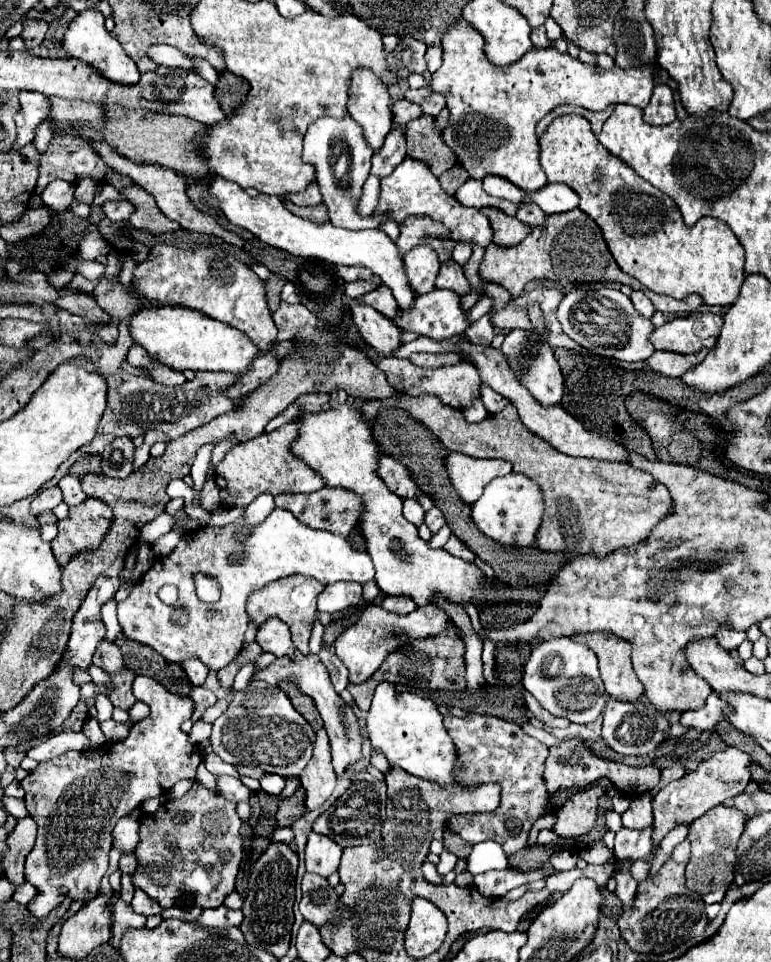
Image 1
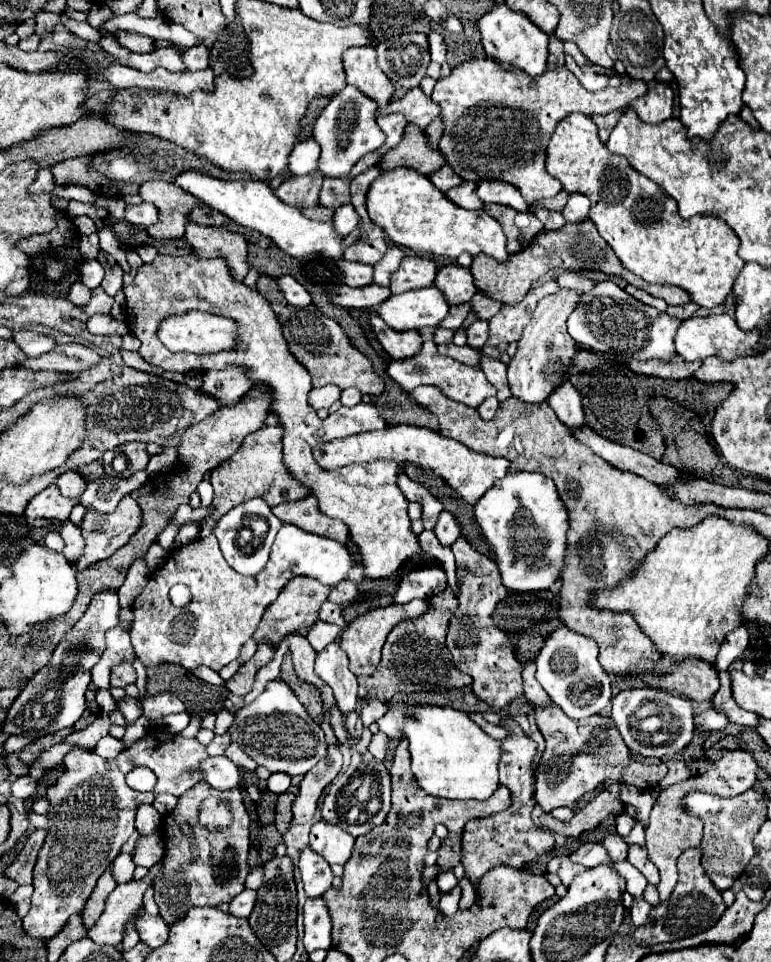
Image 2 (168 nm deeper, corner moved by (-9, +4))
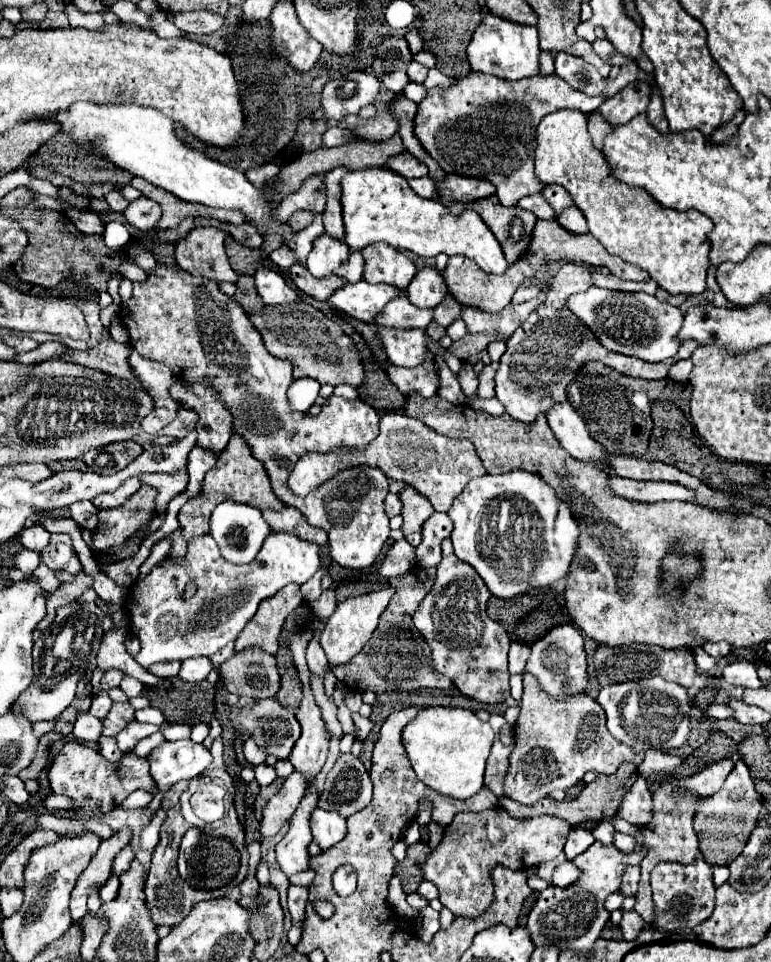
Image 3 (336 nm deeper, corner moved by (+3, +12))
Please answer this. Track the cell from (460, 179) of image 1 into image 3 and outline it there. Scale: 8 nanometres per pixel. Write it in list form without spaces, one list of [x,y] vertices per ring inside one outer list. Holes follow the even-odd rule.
[[[408,151],[388,159],[388,163],[384,165],[386,169],[392,169],[394,173],[406,177],[406,179],[414,179],[414,177],[426,177],[428,175],[428,167],[418,161],[414,155],[410,155]]]

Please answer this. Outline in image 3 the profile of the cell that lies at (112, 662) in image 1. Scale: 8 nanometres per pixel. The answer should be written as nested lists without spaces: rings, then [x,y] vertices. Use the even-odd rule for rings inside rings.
[[[110,669],[110,671],[104,673],[104,677],[102,677],[102,681],[100,681],[100,687],[102,687],[104,691],[108,691],[108,689],[112,689],[112,687],[118,687],[120,681],[122,681],[122,677],[124,677],[122,671]]]

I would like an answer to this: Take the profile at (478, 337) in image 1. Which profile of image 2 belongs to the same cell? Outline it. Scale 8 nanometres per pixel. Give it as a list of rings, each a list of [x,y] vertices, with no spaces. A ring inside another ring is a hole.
[[[484,319],[474,321],[474,323],[468,327],[466,335],[468,335],[468,345],[470,345],[470,347],[482,349],[482,347],[486,345],[486,341],[488,341],[488,321],[484,321]]]

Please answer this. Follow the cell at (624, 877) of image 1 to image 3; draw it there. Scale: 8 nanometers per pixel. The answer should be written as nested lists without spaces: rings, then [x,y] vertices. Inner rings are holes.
[[[630,911],[630,913],[624,913],[620,929],[622,929],[622,935],[624,935],[626,941],[634,941],[636,935],[644,929],[644,921],[640,919],[640,915],[636,915],[634,911]]]

